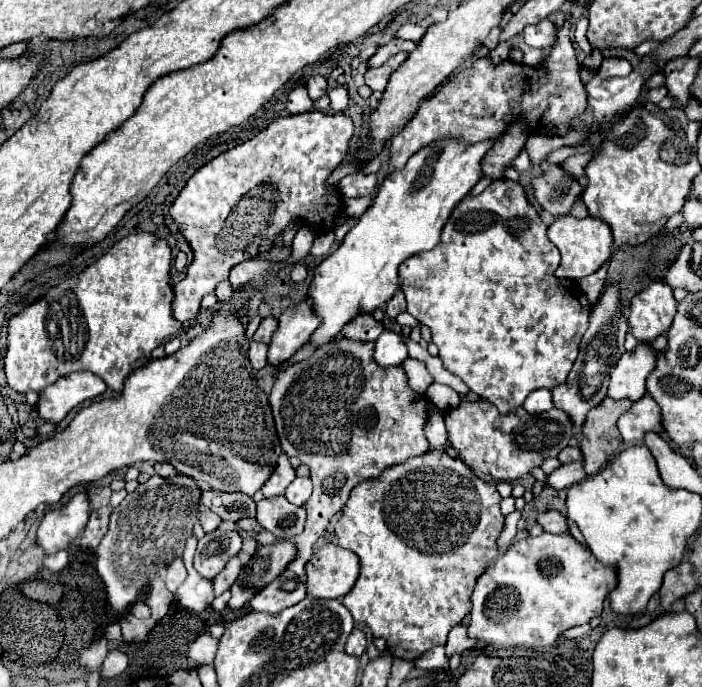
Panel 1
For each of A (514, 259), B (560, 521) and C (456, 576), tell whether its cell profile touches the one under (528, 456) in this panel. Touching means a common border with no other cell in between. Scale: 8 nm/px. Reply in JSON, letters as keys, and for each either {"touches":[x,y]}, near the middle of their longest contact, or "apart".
{"A":{"touches":[496,406]},"B":"apart","C":{"touches":[466,464]}}

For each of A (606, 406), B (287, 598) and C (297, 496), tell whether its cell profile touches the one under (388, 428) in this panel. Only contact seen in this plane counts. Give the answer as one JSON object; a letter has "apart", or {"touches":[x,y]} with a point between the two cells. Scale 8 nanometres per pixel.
{"A":"apart","B":{"touches":[298,577]},"C":{"touches":[311,491]}}

